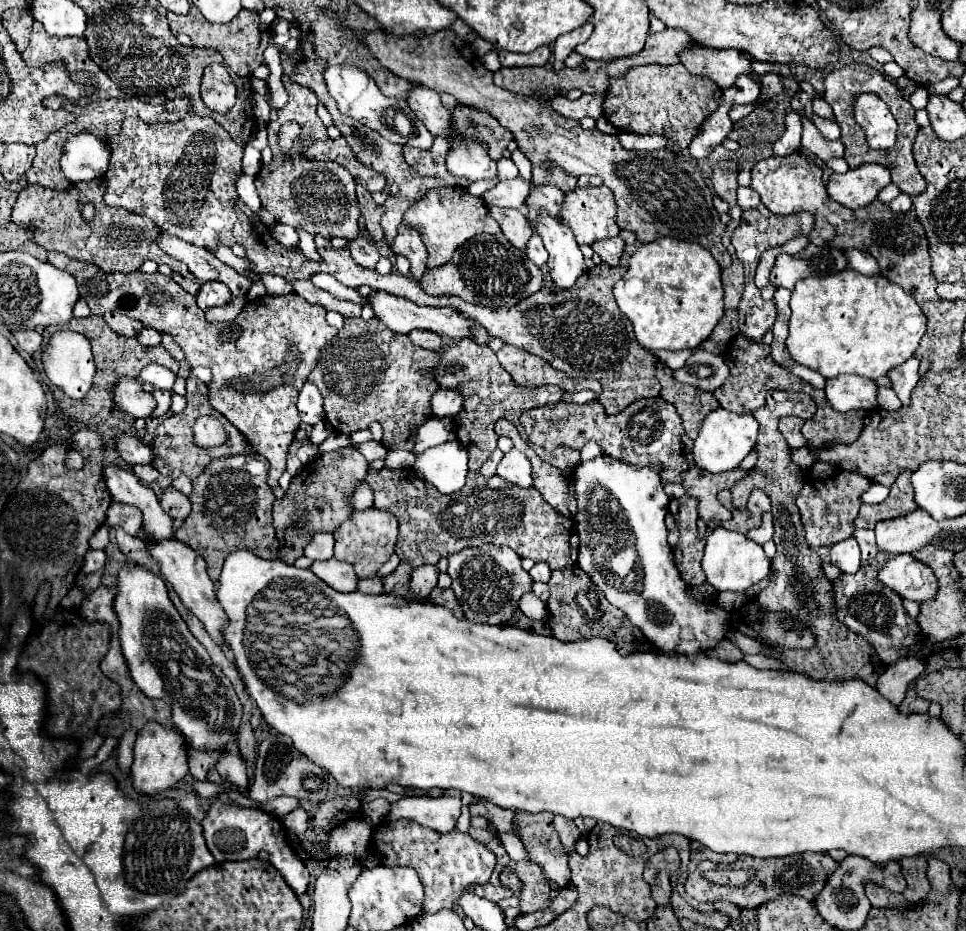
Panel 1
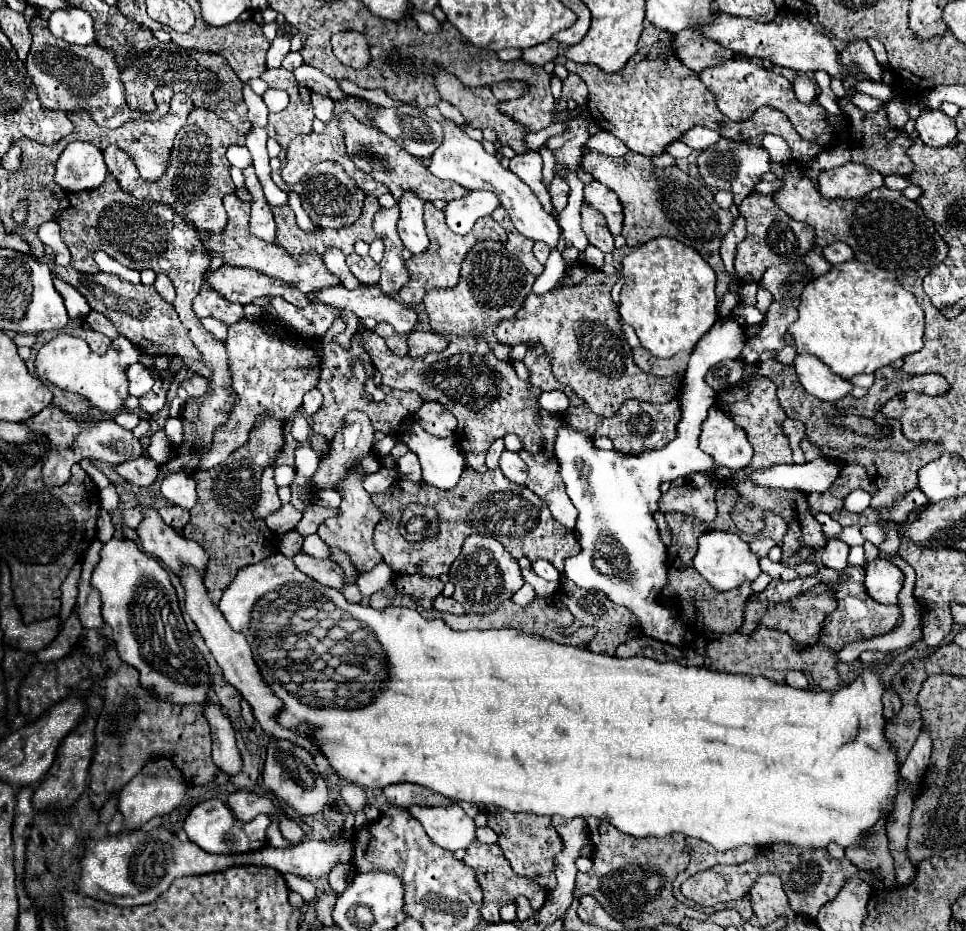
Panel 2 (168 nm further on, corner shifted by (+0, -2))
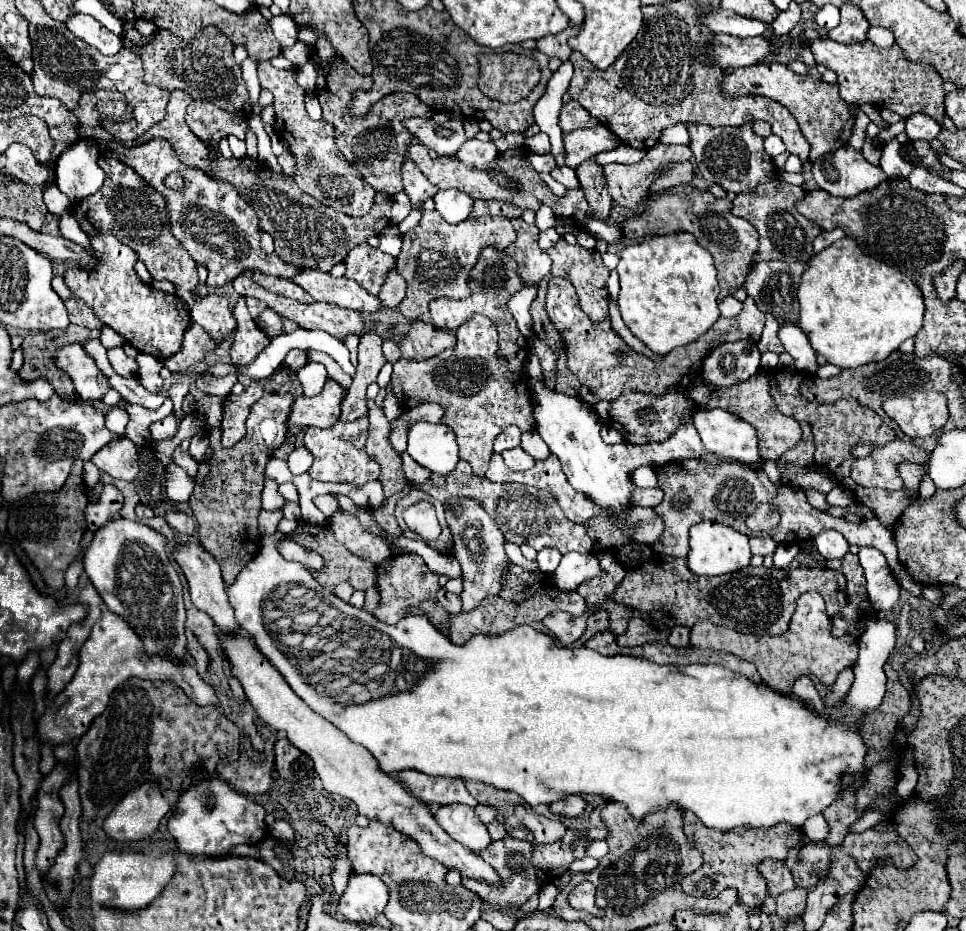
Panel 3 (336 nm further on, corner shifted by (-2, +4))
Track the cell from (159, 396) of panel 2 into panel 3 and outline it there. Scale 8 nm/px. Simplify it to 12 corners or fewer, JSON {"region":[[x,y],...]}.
{"region":[[138,353],[138,379],[150,391],[162,391],[162,359]]}

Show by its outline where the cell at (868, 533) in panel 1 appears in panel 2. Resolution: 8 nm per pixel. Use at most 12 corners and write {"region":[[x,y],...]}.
{"region":[[828,514],[813,516],[824,534],[834,538],[843,527]]}

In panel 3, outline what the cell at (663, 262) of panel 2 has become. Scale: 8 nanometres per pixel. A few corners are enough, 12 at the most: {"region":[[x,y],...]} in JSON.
{"region":[[690,233],[620,253],[626,327],[666,355],[720,317],[712,255]]}

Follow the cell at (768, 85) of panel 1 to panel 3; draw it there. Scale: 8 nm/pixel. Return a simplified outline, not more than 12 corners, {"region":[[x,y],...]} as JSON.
{"region":[[764,61],[724,73],[726,97],[762,95],[796,117],[810,163],[846,145],[836,85]]}

